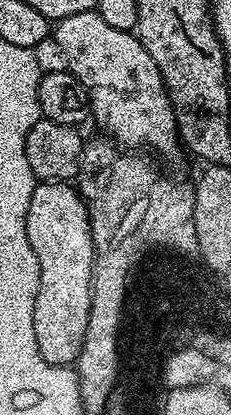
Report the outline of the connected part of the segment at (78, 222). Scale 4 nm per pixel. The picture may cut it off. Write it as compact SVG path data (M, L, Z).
M46 181L37 184L34 195L30 195L30 211L26 211L26 235L30 247L34 247L34 255L38 255L40 278L38 279L38 299L34 299L34 339L38 339L38 351L42 351L42 359L51 365L75 366L78 355L82 351L82 343L86 339L86 327L90 319L90 303L92 302L92 275L96 268L96 248L92 242L92 219L90 205L83 196L80 197L71 189L72 185L63 181Z

